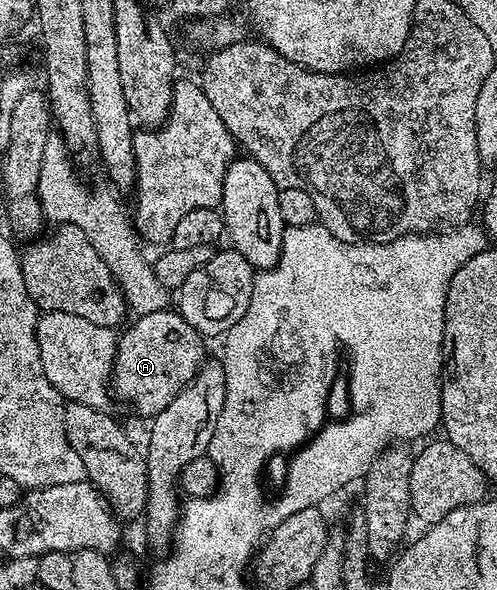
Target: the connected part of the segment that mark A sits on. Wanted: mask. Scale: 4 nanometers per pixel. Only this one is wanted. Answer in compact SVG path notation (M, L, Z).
M176 309L146 313L135 322L133 327L125 326L119 332L110 383L116 386L122 402L129 403L140 415L155 417L182 393L184 386L206 362L206 339Z

